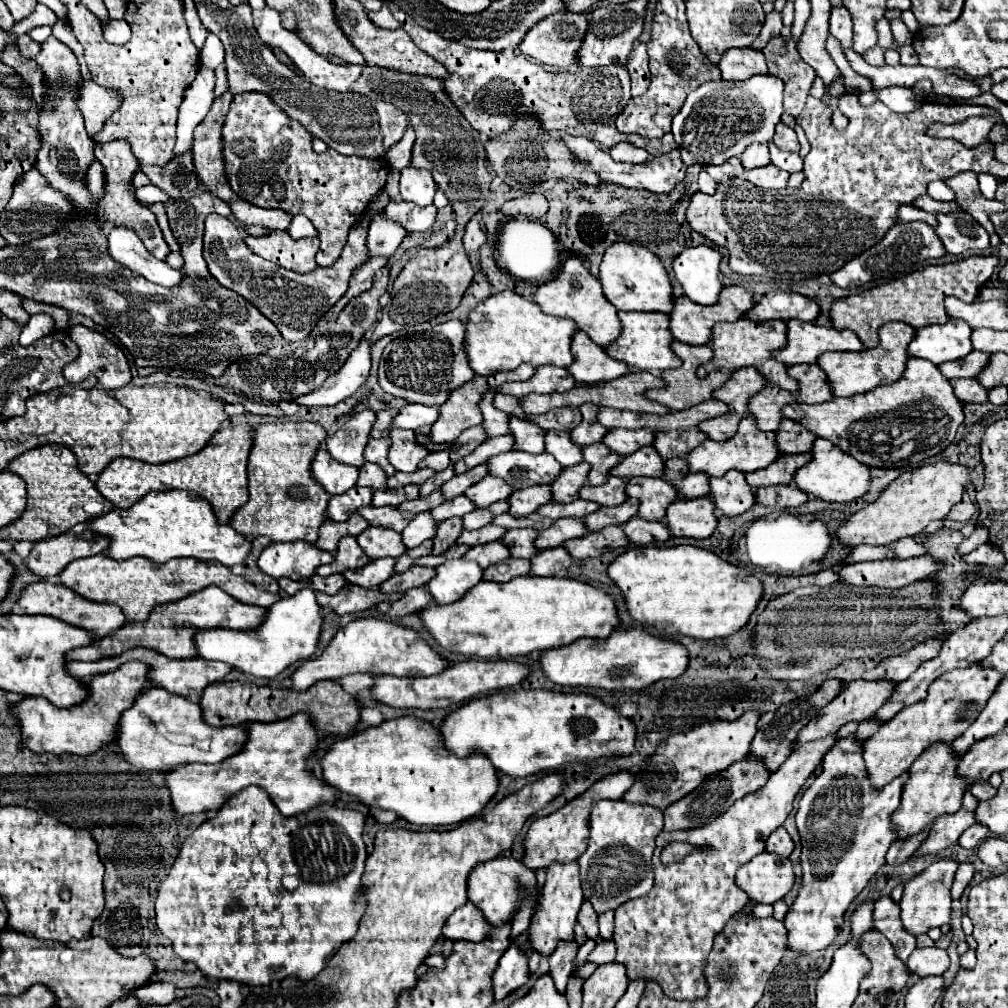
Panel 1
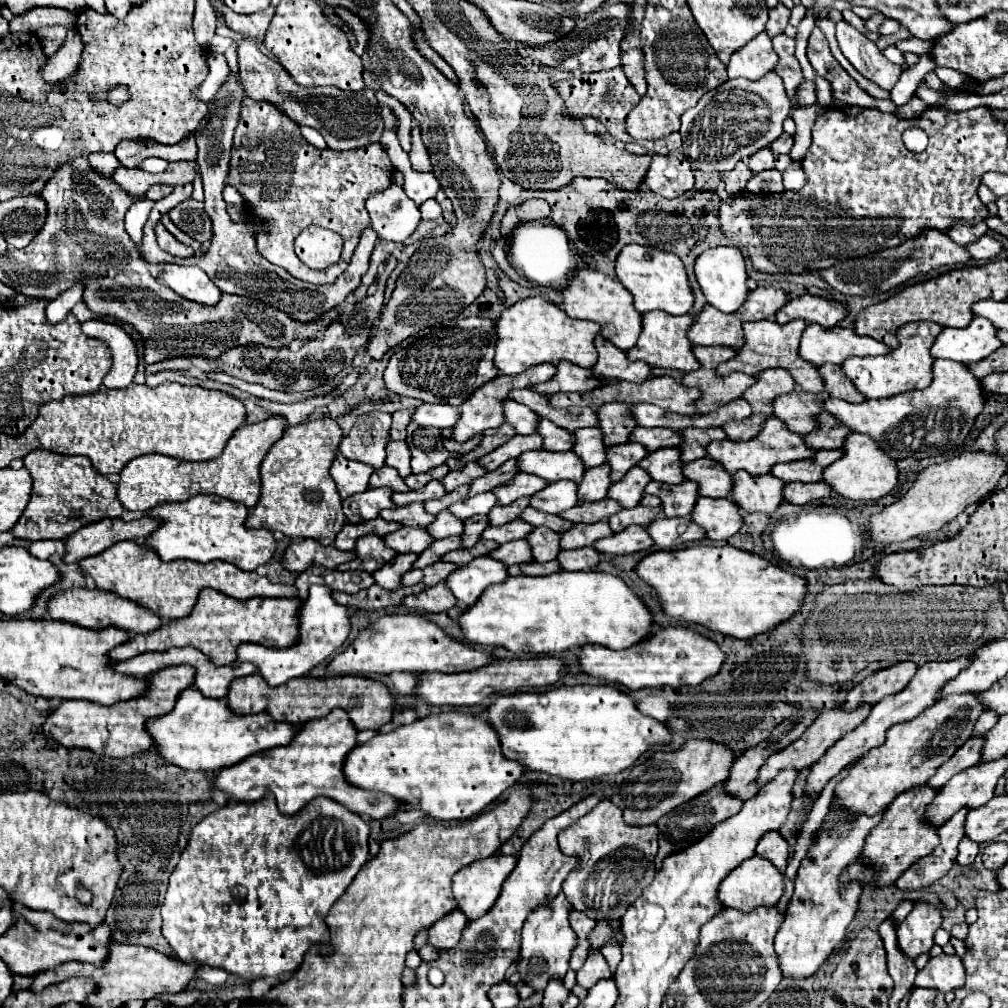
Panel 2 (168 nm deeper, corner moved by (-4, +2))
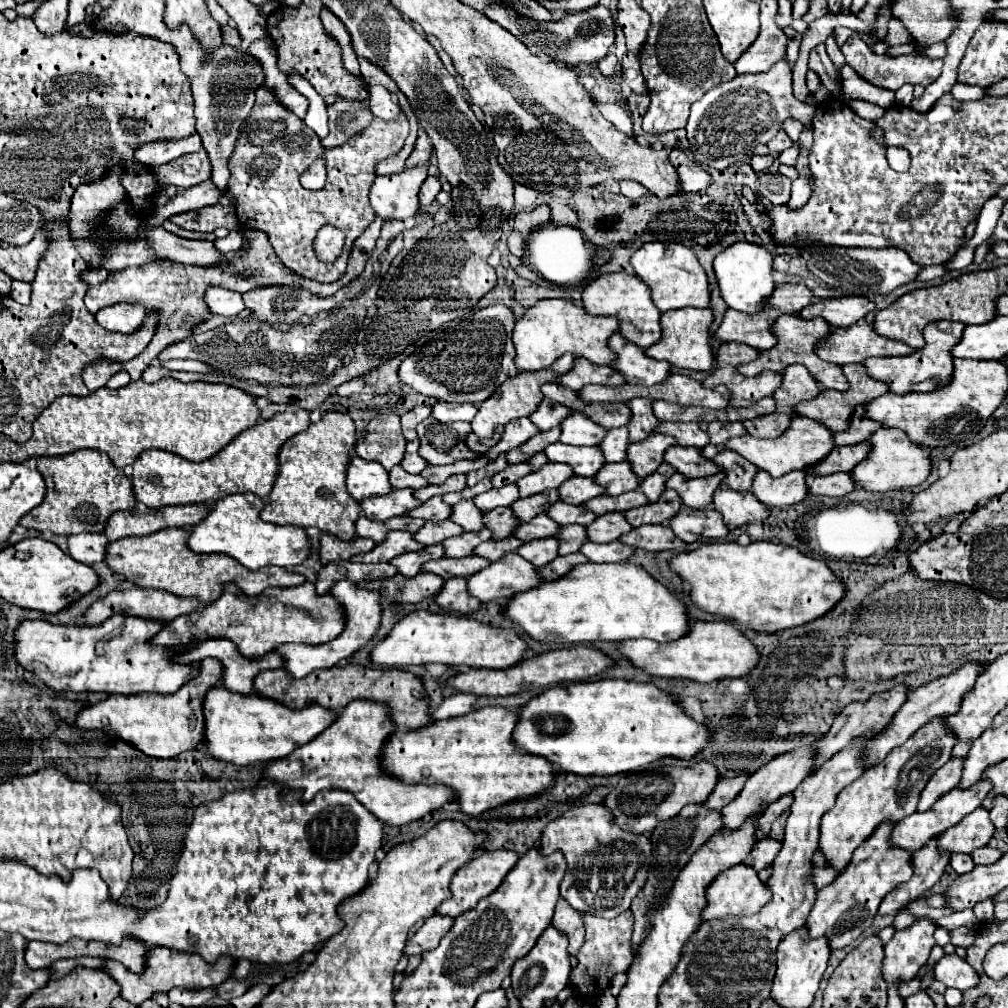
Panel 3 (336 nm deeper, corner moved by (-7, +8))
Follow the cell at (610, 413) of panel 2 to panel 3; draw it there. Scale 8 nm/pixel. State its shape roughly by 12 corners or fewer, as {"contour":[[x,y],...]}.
{"contour":[[633,399],[629,441],[647,439],[659,421],[651,399]]}

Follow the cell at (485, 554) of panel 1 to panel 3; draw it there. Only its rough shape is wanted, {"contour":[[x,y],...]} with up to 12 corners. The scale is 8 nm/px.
{"contour":[[535,539],[517,549],[533,565],[547,565],[557,557],[557,539]]}

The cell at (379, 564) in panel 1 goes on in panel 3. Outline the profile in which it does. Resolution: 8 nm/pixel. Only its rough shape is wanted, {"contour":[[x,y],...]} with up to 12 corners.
{"contour":[[443,545],[403,553],[391,563],[405,577],[415,577],[421,565],[445,555]]}

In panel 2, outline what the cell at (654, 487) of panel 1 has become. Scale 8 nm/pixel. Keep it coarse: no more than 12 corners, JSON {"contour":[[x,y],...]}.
{"contour":[[650,481],[644,493],[660,497],[666,517],[688,517],[698,485]]}

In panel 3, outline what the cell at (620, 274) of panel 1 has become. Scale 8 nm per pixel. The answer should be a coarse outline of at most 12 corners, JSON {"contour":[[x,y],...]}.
{"contour":[[645,243],[635,273],[657,309],[709,307],[705,269],[681,243]]}

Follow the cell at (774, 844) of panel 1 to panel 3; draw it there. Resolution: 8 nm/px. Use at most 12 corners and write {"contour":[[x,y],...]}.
{"contour":[[761,839],[755,843],[745,865],[755,871],[773,865],[781,843],[775,839]]}

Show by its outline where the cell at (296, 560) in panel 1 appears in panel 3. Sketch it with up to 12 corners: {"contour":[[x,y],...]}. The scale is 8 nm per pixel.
{"contour":[[321,539],[321,563],[349,561],[375,547],[373,539]]}

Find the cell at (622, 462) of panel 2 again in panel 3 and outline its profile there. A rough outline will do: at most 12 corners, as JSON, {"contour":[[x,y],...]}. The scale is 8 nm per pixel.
{"contour":[[653,433],[631,443],[627,461],[645,479],[663,463],[675,439]]}

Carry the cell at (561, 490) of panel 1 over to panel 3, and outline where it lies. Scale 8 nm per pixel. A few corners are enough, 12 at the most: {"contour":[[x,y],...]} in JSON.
{"contour":[[629,461],[607,463],[595,481],[607,495],[635,491],[641,477]]}

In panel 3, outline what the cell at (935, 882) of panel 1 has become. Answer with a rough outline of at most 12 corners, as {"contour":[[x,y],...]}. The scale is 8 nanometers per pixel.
{"contour":[[921,917],[885,945],[881,975],[907,983],[927,963],[935,925]]}

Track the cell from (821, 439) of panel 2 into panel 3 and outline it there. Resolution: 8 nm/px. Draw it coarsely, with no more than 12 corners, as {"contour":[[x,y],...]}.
{"contour":[[865,405],[853,413],[847,431],[833,435],[837,445],[863,443],[881,423],[867,419]]}

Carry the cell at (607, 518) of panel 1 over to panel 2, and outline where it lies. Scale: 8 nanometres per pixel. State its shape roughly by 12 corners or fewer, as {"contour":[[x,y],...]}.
{"contour":[[644,495],[636,509],[608,519],[614,533],[628,525],[646,527],[662,513],[660,499]]}

